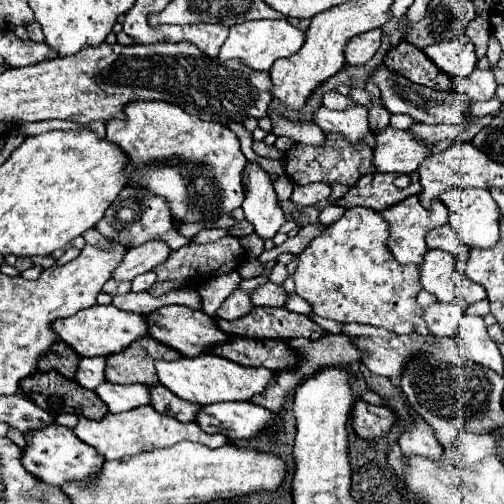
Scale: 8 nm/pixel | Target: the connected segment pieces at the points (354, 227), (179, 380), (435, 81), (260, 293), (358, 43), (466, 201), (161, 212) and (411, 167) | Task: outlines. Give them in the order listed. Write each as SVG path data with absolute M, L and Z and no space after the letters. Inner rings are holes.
M365 207L347 209L347 213L339 221L329 225L319 237L315 237L301 251L293 275L297 295L307 299L307 303L319 317L327 317L339 323L363 323L385 327L399 335L403 333L429 335L429 329L423 321L423 309L417 305L417 293L423 289L419 283L419 267L397 263L395 257L389 253L387 239L389 239L387 221L377 211Z
M205 353L199 357L181 357L177 361L155 361L159 381L173 391L177 397L197 403L211 405L219 401L249 401L253 395L259 395L267 389L267 385L275 379L275 371L271 369L255 369L231 363L229 359L217 357L215 353Z
M399 43L383 61L389 69L405 75L413 83L421 83L437 91L455 91L451 87L451 77L439 71L439 67L435 67L435 63L431 63L431 59L427 59L427 55L421 49L415 49L411 43Z
M271 281L257 287L251 297L253 297L253 305L261 305L261 307L283 307L283 303L287 303L287 291Z
M371 29L363 35L357 35L345 49L345 59L349 65L365 65L381 45L381 29Z
M451 189L441 195L441 201L449 209L449 225L459 235L463 247L467 249L487 249L495 247L499 241L499 219L501 213L497 209L495 199L487 189Z
M125 187L121 191L121 195L111 203L111 207L105 211L105 217L97 223L95 229L101 235L105 235L105 239L117 239L125 243L127 247L141 245L151 239L163 239L171 249L181 249L183 245L189 243L189 239L179 235L179 231L173 227L173 219L171 219L165 199L151 195L145 189L135 189L135 187Z
M387 127L377 135L373 165L379 173L413 173L429 155L429 147L417 141L409 131Z

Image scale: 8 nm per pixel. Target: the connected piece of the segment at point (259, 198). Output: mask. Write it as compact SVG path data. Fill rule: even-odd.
M255 161L247 163L245 171L245 201L241 205L245 217L255 225L255 233L261 239L275 237L277 229L285 223L285 211L279 205L269 173Z

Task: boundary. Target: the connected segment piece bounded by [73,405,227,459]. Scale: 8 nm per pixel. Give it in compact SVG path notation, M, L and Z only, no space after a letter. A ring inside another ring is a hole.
M151 405L137 407L137 409L131 409L131 411L125 411L125 413L117 413L117 415L107 413L107 417L101 419L101 421L79 417L79 425L73 429L73 433L83 443L87 443L95 451L99 451L99 455L103 455L105 459L121 459L121 457L137 455L137 453L151 451L151 449L157 449L157 447L171 447L171 445L175 445L175 443L179 443L183 439L207 445L211 449L221 447L221 445L227 443L225 435L221 435L221 433L209 435L203 429L199 429L195 421L181 423L181 421L177 421L173 417L159 415L159 411L155 411Z

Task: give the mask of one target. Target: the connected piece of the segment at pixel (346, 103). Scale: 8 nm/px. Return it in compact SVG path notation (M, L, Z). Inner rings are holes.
M331 91L323 97L323 105L329 107L329 109L349 109L349 107L355 105L355 101L351 97L345 97L345 95L337 93L337 91Z

